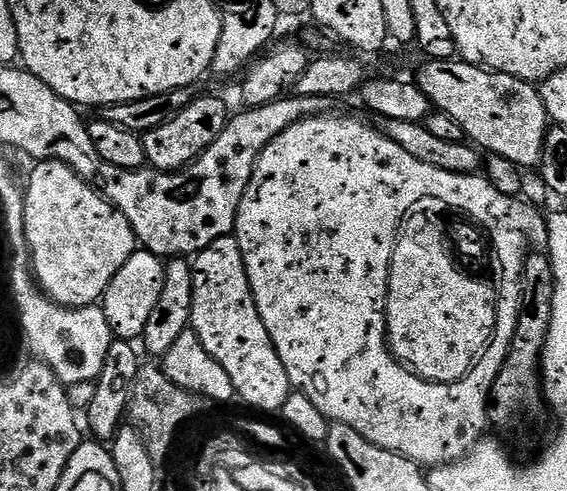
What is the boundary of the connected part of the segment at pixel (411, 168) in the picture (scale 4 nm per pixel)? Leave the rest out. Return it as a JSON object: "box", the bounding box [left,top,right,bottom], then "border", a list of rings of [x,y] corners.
{"box":[233,112,499,468],"border":[[[328,112],[318,118],[302,118],[297,124],[285,128],[281,136],[277,136],[264,148],[237,212],[233,236],[243,253],[257,312],[273,340],[275,350],[281,356],[281,364],[285,364],[292,387],[309,400],[313,400],[313,404],[317,404],[317,408],[321,408],[321,412],[332,423],[345,424],[361,432],[361,436],[365,436],[365,440],[369,440],[373,445],[418,462],[423,468],[447,466],[458,458],[463,458],[475,447],[475,443],[484,437],[483,429],[488,429],[489,426],[491,385],[495,382],[499,363],[490,359],[481,360],[478,369],[470,374],[470,377],[458,381],[457,385],[449,388],[432,388],[429,380],[420,378],[413,370],[406,368],[395,370],[397,359],[392,354],[387,341],[387,281],[393,248],[404,215],[411,212],[422,199],[435,199],[444,207],[451,206],[452,211],[458,212],[462,206],[475,206],[475,198],[479,198],[479,190],[487,194],[487,181],[486,177],[478,173],[454,174],[445,172],[441,168],[427,167],[421,160],[409,156],[409,152],[405,152],[401,144],[389,140],[389,136],[384,134],[382,129],[375,127],[374,130],[373,127],[366,126],[359,118],[338,118],[335,112]]]}

